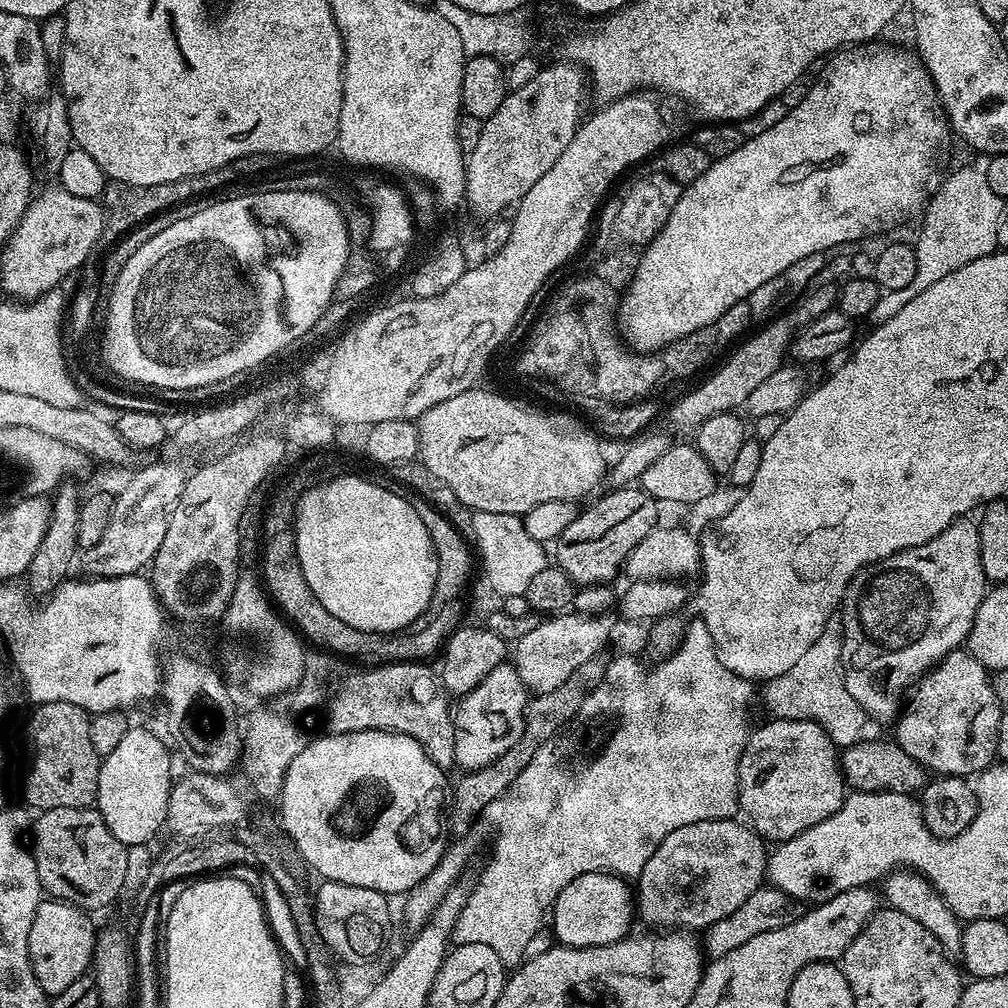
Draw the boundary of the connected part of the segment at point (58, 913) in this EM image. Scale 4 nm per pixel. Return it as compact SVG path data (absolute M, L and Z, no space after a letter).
M51 898L41 899L38 910L34 914L34 922L30 922L30 962L34 970L34 978L42 986L42 990L47 992L49 997L62 994L66 986L73 982L78 982L93 967L96 955L96 942L98 939L98 928L92 925L92 920L85 909L79 908L77 904L66 904L63 900Z

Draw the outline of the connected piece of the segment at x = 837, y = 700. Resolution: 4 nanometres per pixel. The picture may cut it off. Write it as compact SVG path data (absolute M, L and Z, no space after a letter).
M837 612L826 620L822 633L784 674L769 681L764 698L775 719L814 721L822 725L838 748L859 743L863 737L866 710L846 689L841 648L844 623Z

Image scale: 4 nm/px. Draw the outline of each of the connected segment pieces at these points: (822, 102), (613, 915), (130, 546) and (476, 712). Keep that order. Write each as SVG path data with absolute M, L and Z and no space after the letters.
M879 39L869 40L863 44L853 44L851 46L845 47L843 50L837 51L835 55L831 57L832 60L824 68L824 73L820 77L815 77L814 82L810 83L808 86L808 93L805 94L800 101L797 102L792 107L789 107L788 113L780 122L776 122L774 126L766 129L762 134L757 136L750 136L745 139L742 146L739 146L738 150L734 150L732 154L726 154L725 157L718 157L713 159L711 163L707 165L705 172L694 178L694 180L683 189L683 192L677 198L676 205L673 206L672 210L667 215L667 220L664 221L664 227L652 237L651 243L643 249L644 257L640 260L640 265L636 268L636 277L628 284L628 289L624 292L624 301L619 301L618 304L618 332L622 337L624 344L628 346L633 353L636 354L647 354L655 353L663 350L668 344L674 343L676 341L681 341L685 338L695 337L696 332L700 332L703 328L710 329L719 322L723 315L726 314L728 310L735 303L742 303L747 301L750 294L754 294L754 290L758 290L758 286L762 286L762 282L770 282L770 278L774 278L778 274L782 274L790 266L794 266L794 262L798 262L802 258L806 258L810 254L815 252L827 253L829 250L835 248L836 245L842 242L854 242L863 241L863 236L872 236L875 232L888 232L891 228L896 228L916 207L919 209L921 206L927 205L928 201L932 199L932 195L939 190L940 183L943 182L946 173L949 171L950 163L948 164L948 136L950 137L950 125L946 119L946 113L944 111L944 106L942 103L942 97L939 94L935 86L935 82L932 81L931 75L928 73L927 67L911 47L899 48L896 44L880 44Z
M587 872L556 896L550 909L550 928L556 931L561 945L566 948L606 946L629 935L634 920L634 892L623 879L604 872Z
M148 464L138 469L115 495L114 510L110 523L102 534L102 539L92 548L85 549L82 562L89 577L122 577L143 573L155 561L158 550L162 546L162 538L166 538L169 508L175 504L182 494L186 472L176 464Z
M505 662L499 664L494 670L490 670L490 674L486 674L486 678L482 678L482 682L478 682L478 686L474 686L474 690L467 692L459 703L455 705L455 763L457 765L461 764L461 769L464 772L473 772L482 766L490 766L490 762L494 762L499 756L506 754L506 750L510 750L518 742L518 738L522 738L524 733L524 713L529 699L530 693L524 687L518 670L511 663Z

